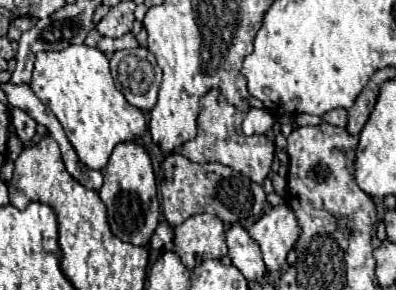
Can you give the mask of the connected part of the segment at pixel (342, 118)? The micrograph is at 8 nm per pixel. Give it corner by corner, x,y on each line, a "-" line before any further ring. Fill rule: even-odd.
333,109
323,115
323,121
337,125
337,127
345,127
347,125
347,109

